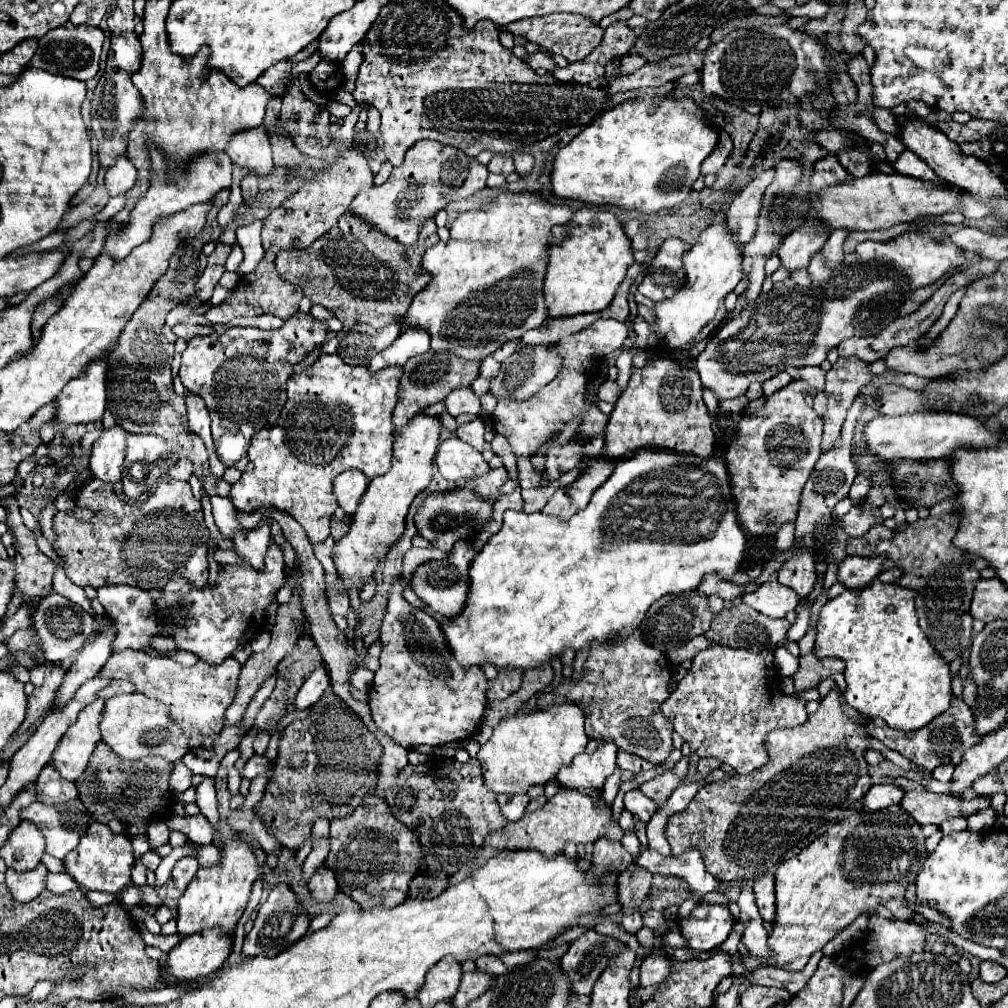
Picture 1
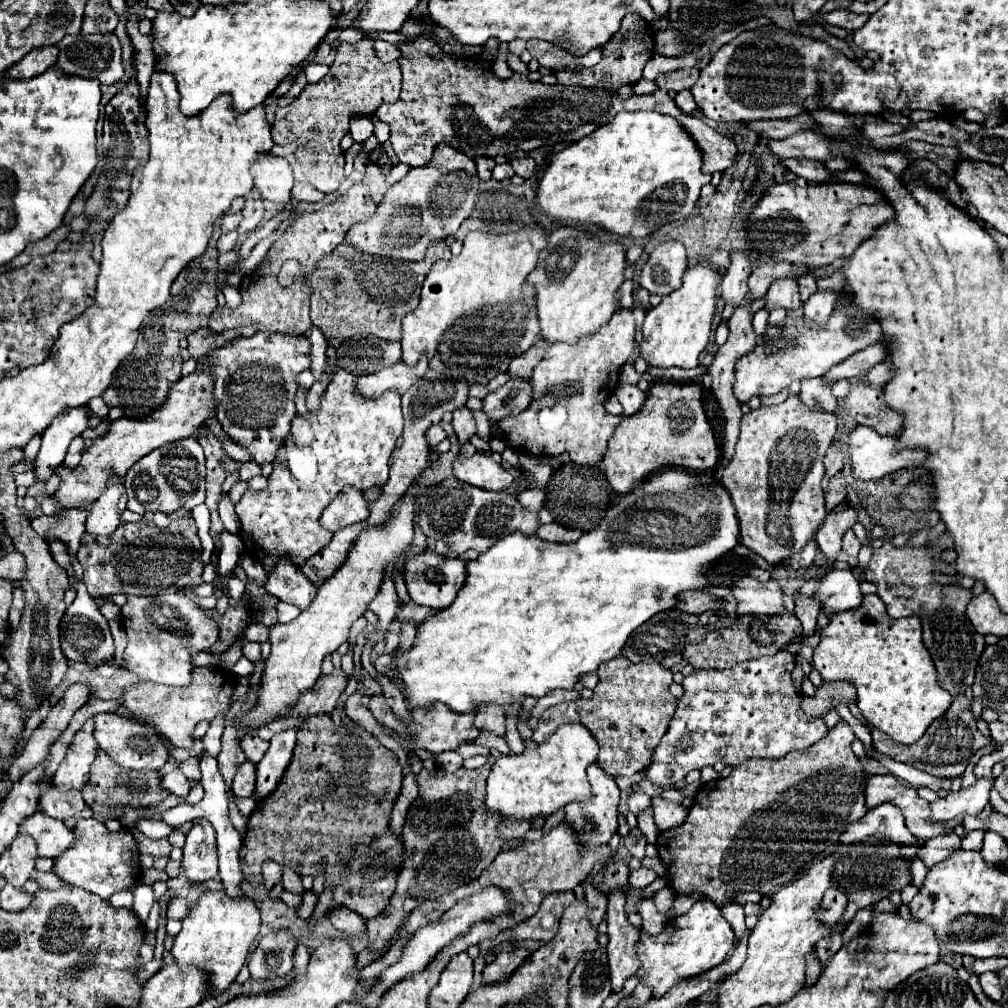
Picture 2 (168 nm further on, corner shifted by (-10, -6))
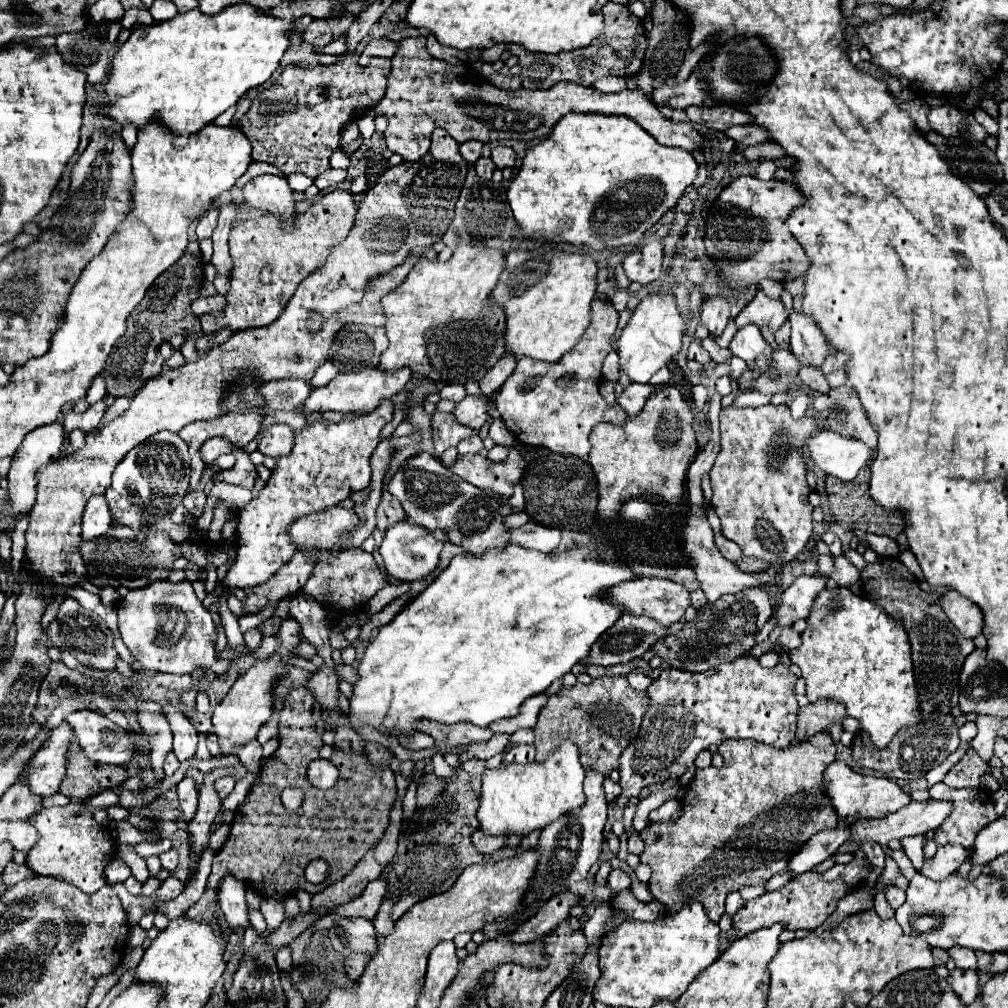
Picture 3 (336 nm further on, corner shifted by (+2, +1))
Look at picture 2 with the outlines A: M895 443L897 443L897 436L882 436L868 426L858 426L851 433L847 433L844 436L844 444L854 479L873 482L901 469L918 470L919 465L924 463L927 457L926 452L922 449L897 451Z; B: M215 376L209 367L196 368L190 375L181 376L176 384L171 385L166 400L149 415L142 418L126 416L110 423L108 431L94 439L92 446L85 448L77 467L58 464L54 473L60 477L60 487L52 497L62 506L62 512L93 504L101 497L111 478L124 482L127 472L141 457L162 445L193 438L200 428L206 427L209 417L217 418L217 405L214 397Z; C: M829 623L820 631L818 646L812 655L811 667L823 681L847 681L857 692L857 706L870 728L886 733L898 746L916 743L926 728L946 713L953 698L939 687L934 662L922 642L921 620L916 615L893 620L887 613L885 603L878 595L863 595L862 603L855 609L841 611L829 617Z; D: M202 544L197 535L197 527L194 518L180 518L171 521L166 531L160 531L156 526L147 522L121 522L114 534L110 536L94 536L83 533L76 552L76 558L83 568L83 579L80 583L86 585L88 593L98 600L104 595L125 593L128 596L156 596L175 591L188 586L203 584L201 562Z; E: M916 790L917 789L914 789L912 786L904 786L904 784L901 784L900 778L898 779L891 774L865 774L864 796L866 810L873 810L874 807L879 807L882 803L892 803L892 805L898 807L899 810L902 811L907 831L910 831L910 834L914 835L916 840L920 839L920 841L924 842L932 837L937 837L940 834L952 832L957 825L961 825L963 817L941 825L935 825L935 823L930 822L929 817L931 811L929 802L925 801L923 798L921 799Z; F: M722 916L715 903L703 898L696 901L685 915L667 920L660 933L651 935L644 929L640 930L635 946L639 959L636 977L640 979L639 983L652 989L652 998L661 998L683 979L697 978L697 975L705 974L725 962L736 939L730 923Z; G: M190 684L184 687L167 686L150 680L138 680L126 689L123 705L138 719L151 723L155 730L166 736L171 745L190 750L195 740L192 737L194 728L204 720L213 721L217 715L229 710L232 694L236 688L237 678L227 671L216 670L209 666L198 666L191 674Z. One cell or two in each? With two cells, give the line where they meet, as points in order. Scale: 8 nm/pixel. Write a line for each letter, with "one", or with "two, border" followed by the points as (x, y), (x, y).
A: one
B: one
C: one
D: one
E: one
F: one
G: one

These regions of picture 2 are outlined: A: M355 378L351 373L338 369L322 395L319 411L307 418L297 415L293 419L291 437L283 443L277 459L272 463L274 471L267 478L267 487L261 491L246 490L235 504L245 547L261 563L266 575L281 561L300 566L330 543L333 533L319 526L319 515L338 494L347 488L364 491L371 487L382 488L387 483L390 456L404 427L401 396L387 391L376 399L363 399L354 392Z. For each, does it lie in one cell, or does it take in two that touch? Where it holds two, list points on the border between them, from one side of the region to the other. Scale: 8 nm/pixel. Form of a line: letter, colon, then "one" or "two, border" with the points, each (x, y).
A: one

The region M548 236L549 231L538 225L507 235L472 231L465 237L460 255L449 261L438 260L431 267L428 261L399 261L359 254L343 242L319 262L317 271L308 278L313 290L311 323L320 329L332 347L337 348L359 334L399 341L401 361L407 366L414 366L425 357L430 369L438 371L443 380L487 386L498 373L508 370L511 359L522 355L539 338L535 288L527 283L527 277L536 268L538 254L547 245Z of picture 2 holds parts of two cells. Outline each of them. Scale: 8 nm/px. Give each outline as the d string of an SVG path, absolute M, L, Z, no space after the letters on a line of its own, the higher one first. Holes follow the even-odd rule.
M538 225L507 235L469 232L460 255L449 261L438 260L431 266L421 287L418 305L402 318L401 361L414 366L425 357L430 369L438 371L443 380L464 382L468 386L487 386L498 373L506 372L511 359L522 355L539 338L535 288L527 283L527 277L536 268L538 254L547 245L548 236L549 231Z
M343 242L319 262L317 271L308 278L313 290L310 294L311 323L324 334L327 344L336 348L359 334L399 341L402 318L418 305L421 287L430 269L428 261L375 258L359 254L354 247Z

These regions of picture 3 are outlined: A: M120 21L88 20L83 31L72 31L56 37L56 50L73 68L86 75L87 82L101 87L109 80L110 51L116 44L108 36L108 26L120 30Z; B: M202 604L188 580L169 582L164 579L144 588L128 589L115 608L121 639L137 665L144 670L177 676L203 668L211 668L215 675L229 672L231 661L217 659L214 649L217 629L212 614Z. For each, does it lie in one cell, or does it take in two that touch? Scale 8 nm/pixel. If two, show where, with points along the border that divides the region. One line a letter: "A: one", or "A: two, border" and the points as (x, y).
A: one
B: one

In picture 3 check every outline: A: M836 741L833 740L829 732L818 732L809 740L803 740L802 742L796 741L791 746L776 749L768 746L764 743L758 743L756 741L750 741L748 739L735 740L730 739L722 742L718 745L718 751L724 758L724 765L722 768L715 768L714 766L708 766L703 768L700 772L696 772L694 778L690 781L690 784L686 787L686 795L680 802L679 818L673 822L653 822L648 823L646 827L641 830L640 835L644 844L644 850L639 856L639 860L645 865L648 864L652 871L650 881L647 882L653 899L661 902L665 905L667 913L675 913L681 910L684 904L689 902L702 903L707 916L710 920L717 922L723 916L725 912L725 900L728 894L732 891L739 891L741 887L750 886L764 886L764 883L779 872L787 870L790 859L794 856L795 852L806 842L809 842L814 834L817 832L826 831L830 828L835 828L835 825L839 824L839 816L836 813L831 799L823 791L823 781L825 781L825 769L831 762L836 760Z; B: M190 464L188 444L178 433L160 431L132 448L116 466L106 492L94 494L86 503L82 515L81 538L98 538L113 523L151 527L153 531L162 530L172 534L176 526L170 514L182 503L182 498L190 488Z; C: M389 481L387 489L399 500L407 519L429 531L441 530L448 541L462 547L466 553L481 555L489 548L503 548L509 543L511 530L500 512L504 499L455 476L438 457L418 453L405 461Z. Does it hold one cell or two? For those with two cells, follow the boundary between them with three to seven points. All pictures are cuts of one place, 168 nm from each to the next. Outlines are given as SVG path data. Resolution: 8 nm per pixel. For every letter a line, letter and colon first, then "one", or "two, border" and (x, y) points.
A: one
B: two, border (104, 493), (103, 495), (113, 522)
C: one

